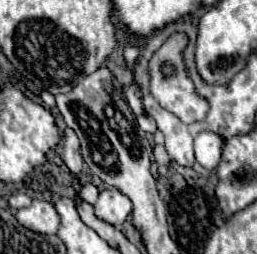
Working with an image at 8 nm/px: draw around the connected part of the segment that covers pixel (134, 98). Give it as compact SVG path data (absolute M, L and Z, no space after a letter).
M126 88L126 100L128 100L128 106L132 108L132 112L136 112L136 116L144 114L142 98L140 98L140 90L138 88Z

